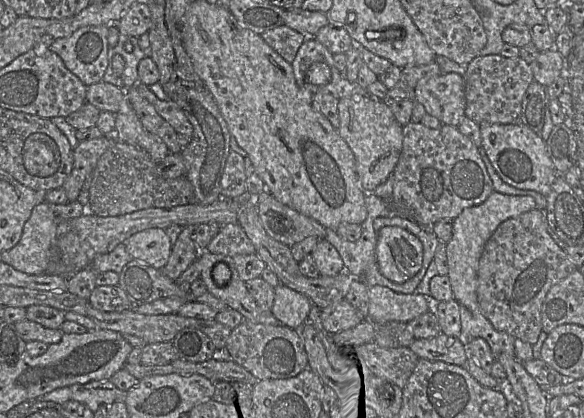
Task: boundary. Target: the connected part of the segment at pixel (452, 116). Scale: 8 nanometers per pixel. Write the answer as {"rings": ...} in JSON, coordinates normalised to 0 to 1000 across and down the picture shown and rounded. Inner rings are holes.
{"rings":[[[774,172],[721,189],[711,211],[711,244],[721,246],[729,270],[752,285],[757,297],[783,304],[798,280],[796,199],[793,182]]]}

